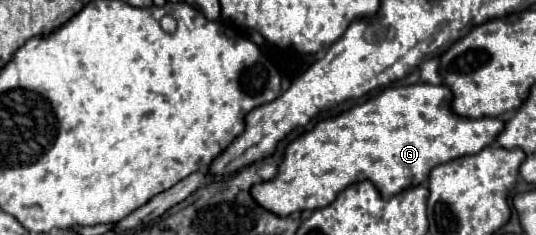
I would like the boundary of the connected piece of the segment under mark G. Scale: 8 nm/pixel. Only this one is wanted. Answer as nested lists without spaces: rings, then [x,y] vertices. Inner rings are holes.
[[[412,84],[386,88],[372,100],[320,122],[312,132],[296,138],[284,154],[274,180],[256,184],[252,196],[260,206],[290,216],[302,210],[318,210],[334,202],[338,192],[362,180],[370,180],[384,198],[428,180],[430,170],[442,162],[490,146],[504,130],[498,118],[464,118],[452,110],[454,94],[446,86]],[[328,122],[332,128],[328,130]]]

